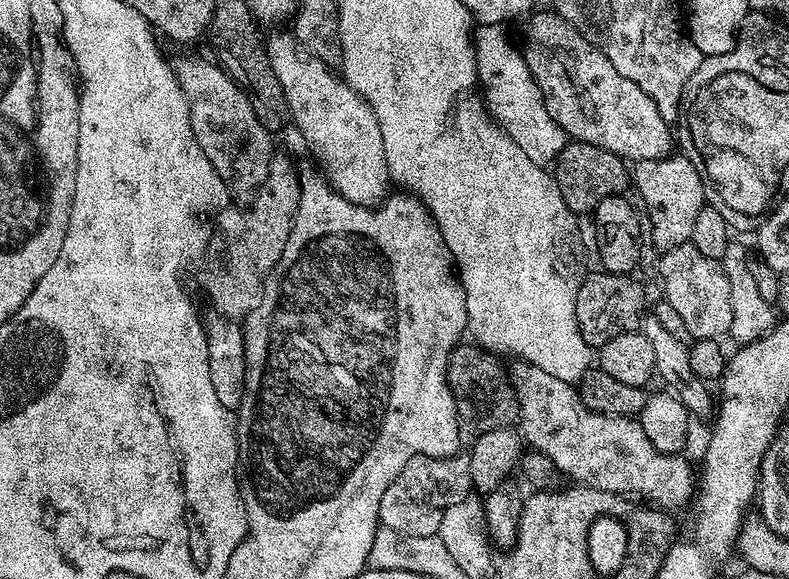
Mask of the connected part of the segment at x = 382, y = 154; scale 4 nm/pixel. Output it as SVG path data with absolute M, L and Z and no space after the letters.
M291 31L276 32L267 37L266 47L270 66L274 66L274 74L278 74L278 82L286 94L286 106L291 123L296 124L298 131L304 135L310 151L316 155L315 163L319 171L328 180L328 185L338 195L354 202L363 208L375 208L384 203L390 192L388 167L386 166L386 150L382 150L382 130L378 130L378 120L374 118L374 110L344 81L343 75L336 76L329 65L324 64Z

